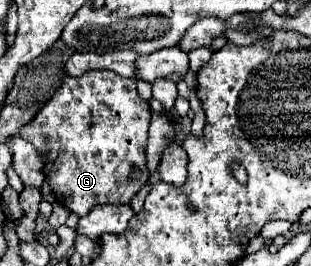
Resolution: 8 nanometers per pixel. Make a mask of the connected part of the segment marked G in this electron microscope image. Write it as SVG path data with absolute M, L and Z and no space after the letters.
M95 69L79 77L65 75L55 95L19 131L43 161L45 179L55 201L77 217L101 203L129 203L147 183L145 143L151 109L139 97L135 81Z

